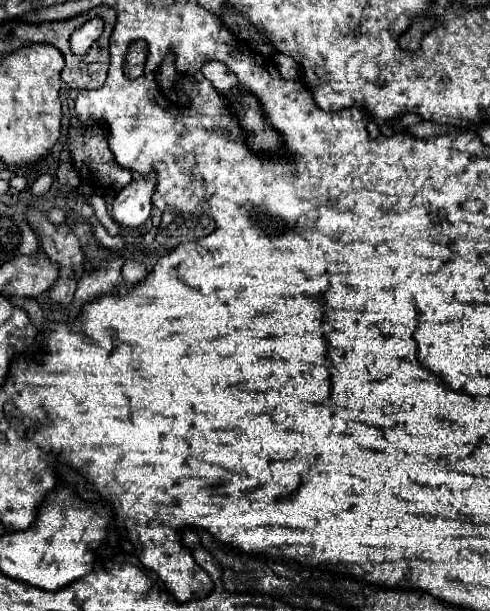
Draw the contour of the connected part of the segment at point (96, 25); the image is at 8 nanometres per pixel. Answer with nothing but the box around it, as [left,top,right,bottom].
[70,17,104,57]

